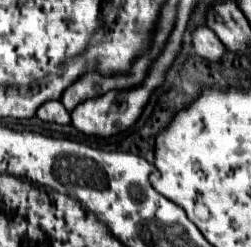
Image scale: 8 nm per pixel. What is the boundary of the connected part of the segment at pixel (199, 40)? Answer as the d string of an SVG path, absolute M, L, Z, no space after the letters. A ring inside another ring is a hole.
M201 26L195 30L193 36L193 46L195 52L209 62L221 62L223 54L225 54L225 46L221 44L221 40L213 34L213 30L209 30L207 26Z

